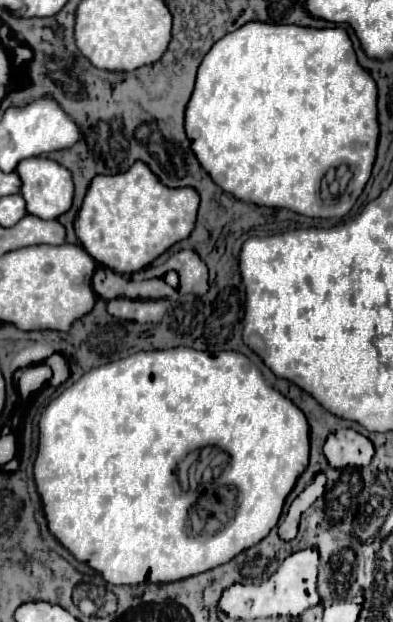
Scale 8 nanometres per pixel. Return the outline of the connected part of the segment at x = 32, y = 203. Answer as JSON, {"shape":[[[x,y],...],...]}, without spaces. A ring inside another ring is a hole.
{"shape":[[[37,156],[37,158],[27,158],[21,160],[17,166],[17,174],[23,180],[23,188],[21,188],[21,196],[27,202],[27,212],[45,220],[53,220],[63,216],[69,208],[71,208],[71,200],[73,200],[73,180],[71,180],[71,172],[67,168],[63,168],[61,164],[57,164],[55,160]]]}

